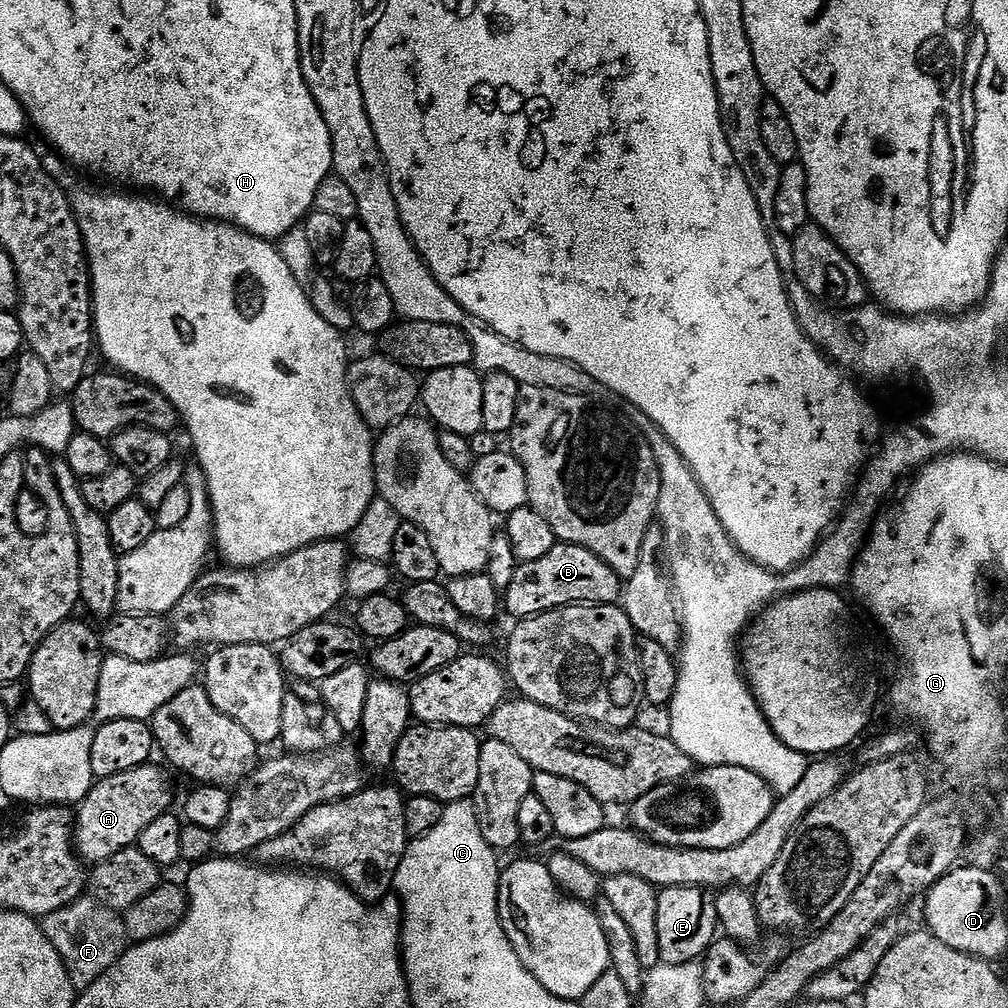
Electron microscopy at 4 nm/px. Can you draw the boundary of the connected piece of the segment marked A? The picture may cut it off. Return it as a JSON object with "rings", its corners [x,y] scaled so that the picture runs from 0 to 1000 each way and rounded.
{"rings":[[[143,758],[133,764],[121,764],[121,768],[95,774],[87,791],[74,803],[73,840],[80,854],[91,859],[100,857],[105,851],[132,840],[141,823],[158,810],[159,774],[143,774]]]}

